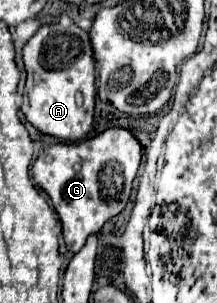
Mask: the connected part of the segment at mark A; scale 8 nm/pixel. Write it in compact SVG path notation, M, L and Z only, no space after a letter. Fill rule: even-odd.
M42 25L36 35L24 45L22 49L24 67L26 67L26 89L24 89L24 101L22 111L26 119L40 129L46 135L58 137L60 141L78 141L82 139L90 127L94 117L94 99L96 99L96 59L92 57L92 43L86 31L82 31L78 25L62 27L62 25Z

